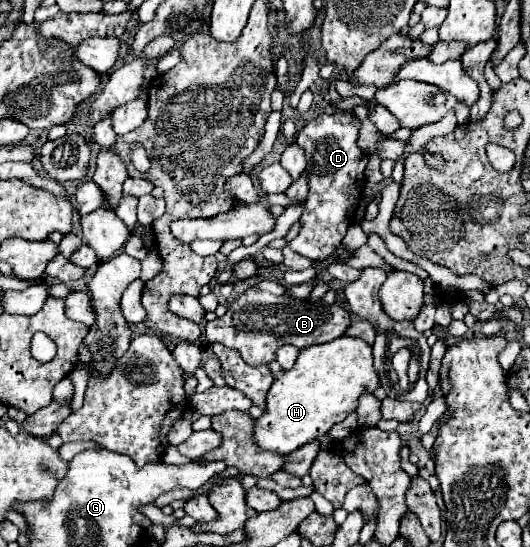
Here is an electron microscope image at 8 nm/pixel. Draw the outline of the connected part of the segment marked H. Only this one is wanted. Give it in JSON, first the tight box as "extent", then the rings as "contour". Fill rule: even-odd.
{"extent":[254,335,378,453],"contour":[[[342,335],[330,343],[312,345],[300,351],[296,367],[276,377],[270,387],[266,409],[254,425],[260,447],[276,453],[292,453],[298,447],[326,435],[358,407],[358,397],[378,389],[378,373],[372,365],[372,347],[364,339]]]}

